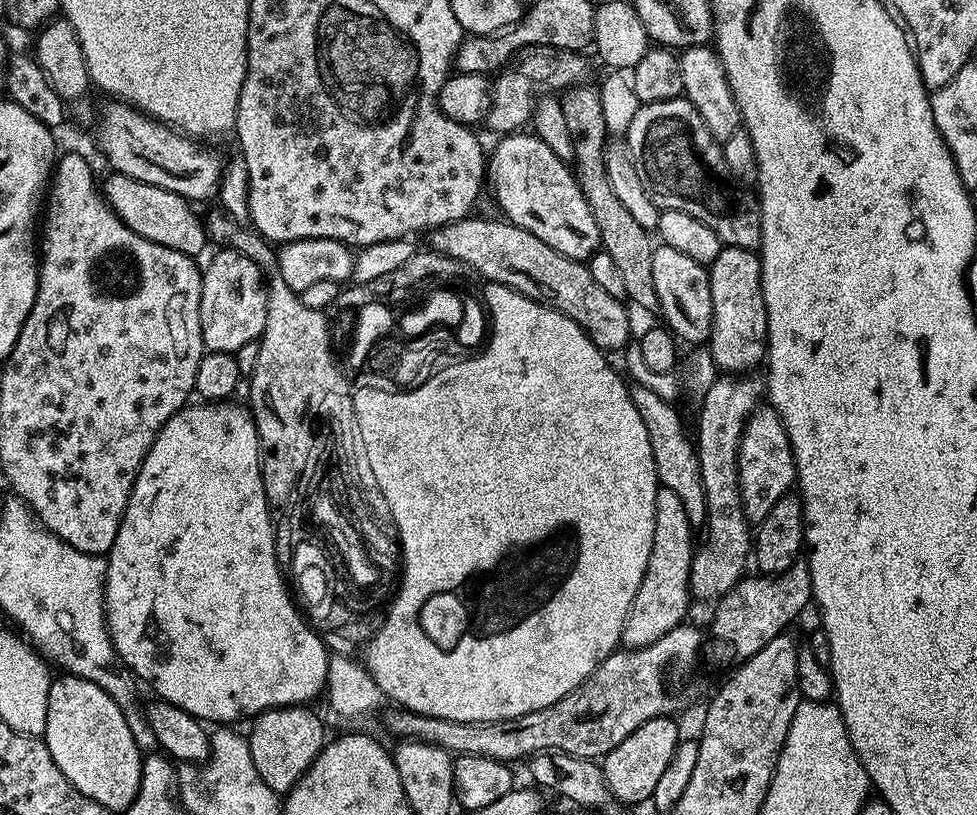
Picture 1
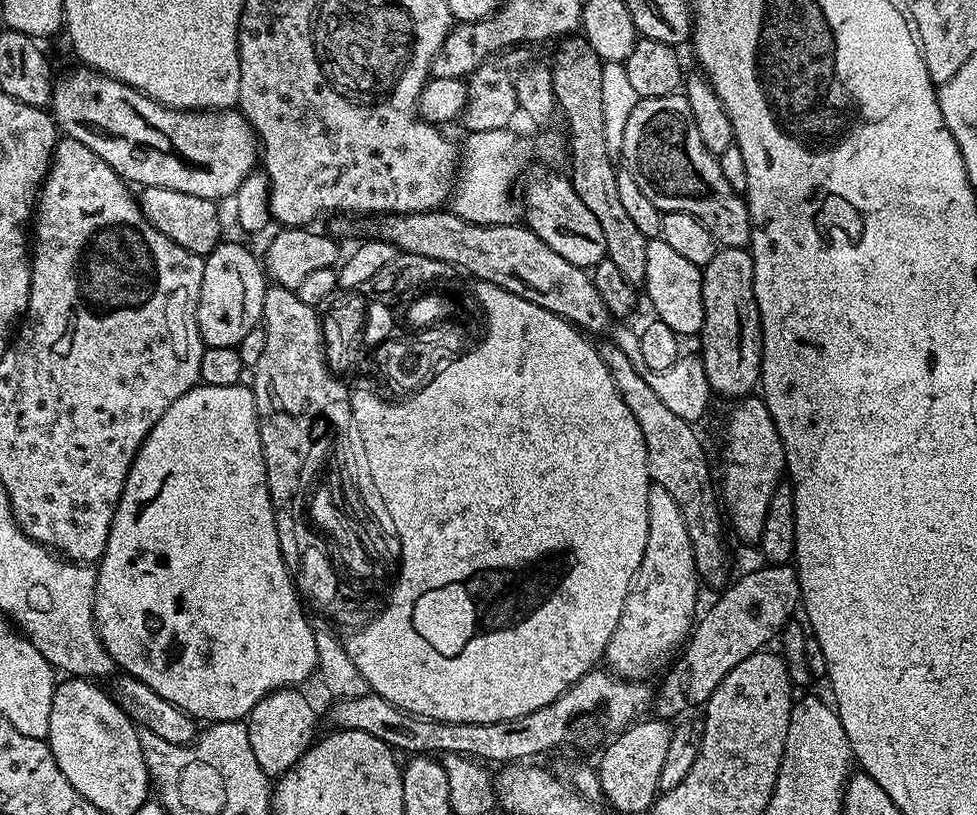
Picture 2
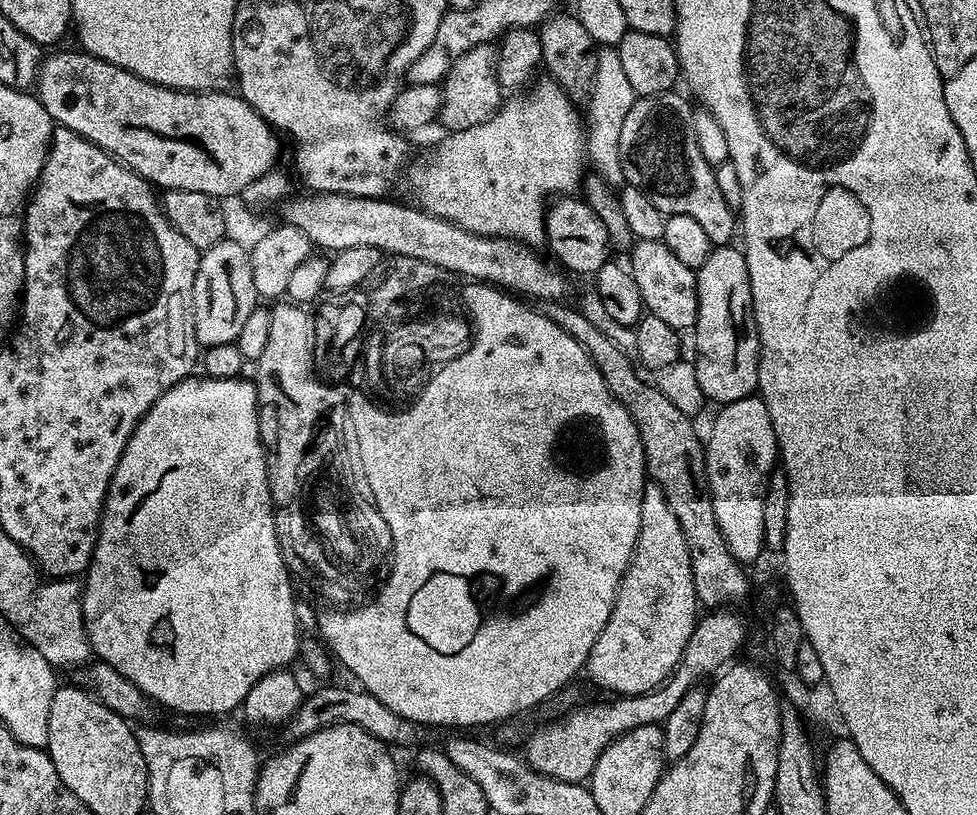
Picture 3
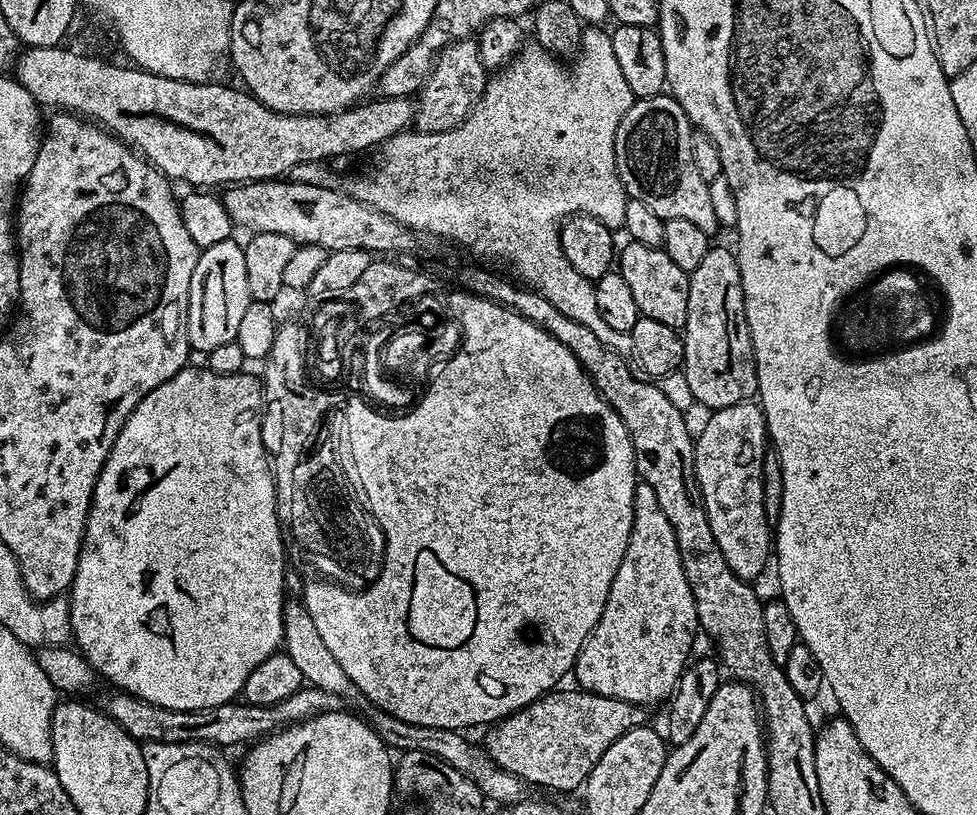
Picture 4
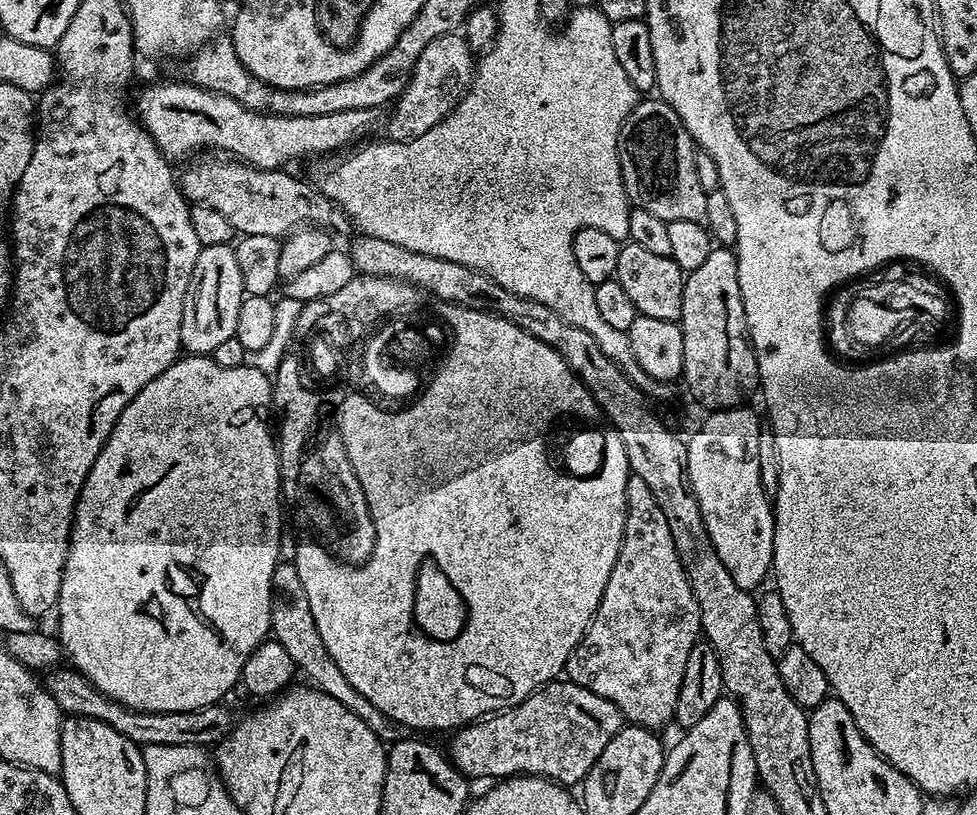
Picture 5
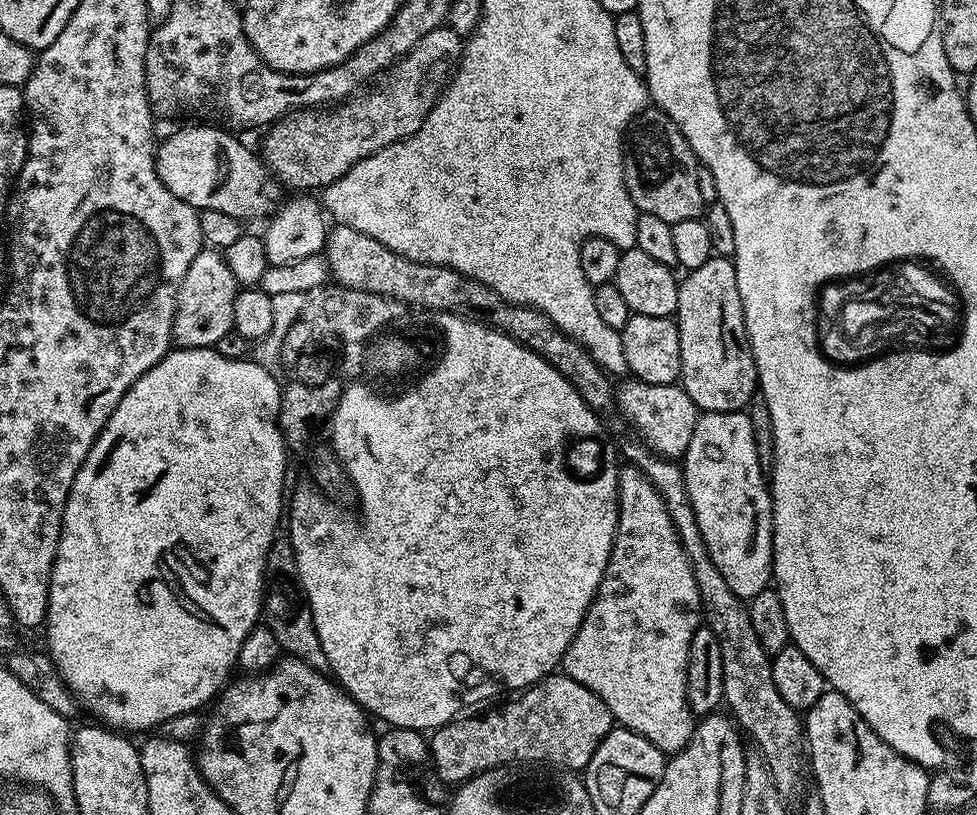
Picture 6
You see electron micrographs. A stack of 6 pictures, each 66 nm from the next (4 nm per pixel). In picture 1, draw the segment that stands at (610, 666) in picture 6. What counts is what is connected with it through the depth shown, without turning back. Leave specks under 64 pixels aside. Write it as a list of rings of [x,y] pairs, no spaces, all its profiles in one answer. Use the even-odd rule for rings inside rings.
[[[663,486],[657,487],[654,502],[654,546],[650,546],[650,562],[646,562],[646,574],[642,578],[642,586],[638,586],[638,594],[634,598],[632,608],[628,611],[628,620],[624,623],[622,644],[625,649],[650,646],[658,642],[662,634],[685,623],[687,616],[684,615],[688,612],[688,600],[693,599],[692,589],[688,586],[694,551],[692,532],[694,532],[694,525],[686,518],[686,506],[682,506],[682,498],[678,498],[674,490]]]

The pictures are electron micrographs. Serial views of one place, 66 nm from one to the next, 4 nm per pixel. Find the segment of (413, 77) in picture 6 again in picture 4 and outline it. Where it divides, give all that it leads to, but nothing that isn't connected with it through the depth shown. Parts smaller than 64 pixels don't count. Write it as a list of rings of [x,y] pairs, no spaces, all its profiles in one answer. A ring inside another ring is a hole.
[[[475,39],[459,40],[443,48],[436,57],[436,65],[432,67],[427,82],[418,93],[415,127],[422,132],[445,132],[461,124],[484,93],[488,78],[489,73],[479,56],[479,46]]]

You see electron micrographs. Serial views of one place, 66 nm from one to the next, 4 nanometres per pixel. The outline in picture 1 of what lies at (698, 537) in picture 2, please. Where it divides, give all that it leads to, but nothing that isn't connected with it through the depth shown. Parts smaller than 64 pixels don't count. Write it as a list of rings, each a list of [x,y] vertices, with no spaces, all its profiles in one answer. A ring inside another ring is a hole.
[[[633,383],[630,388],[632,401],[638,410],[638,414],[642,414],[642,422],[646,422],[646,430],[650,434],[650,446],[654,450],[654,466],[656,467],[656,479],[661,485],[670,490],[674,490],[674,494],[678,494],[678,498],[682,498],[682,506],[686,506],[686,518],[694,526],[703,525],[706,521],[706,498],[704,497],[704,487],[702,486],[702,478],[700,477],[700,463],[696,457],[696,446],[693,437],[684,429],[684,420],[676,413],[676,404],[670,400],[663,400],[658,394],[654,394],[653,390],[647,389],[646,386]]]

